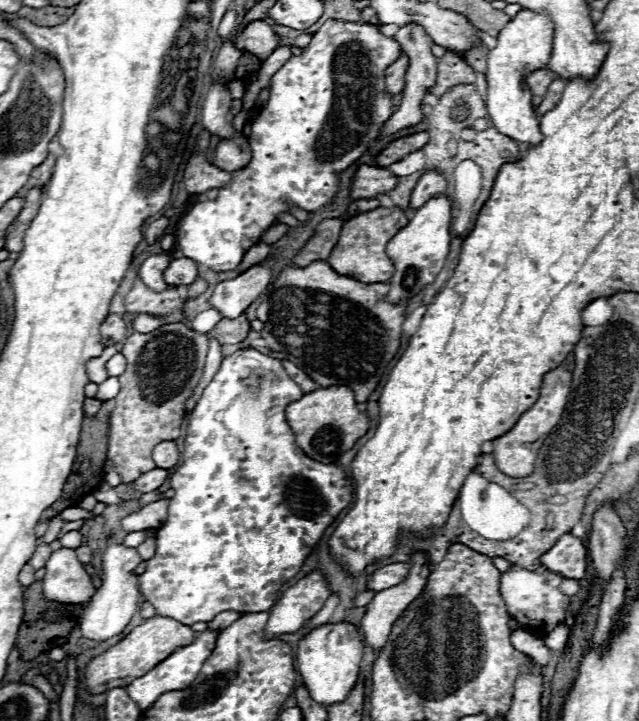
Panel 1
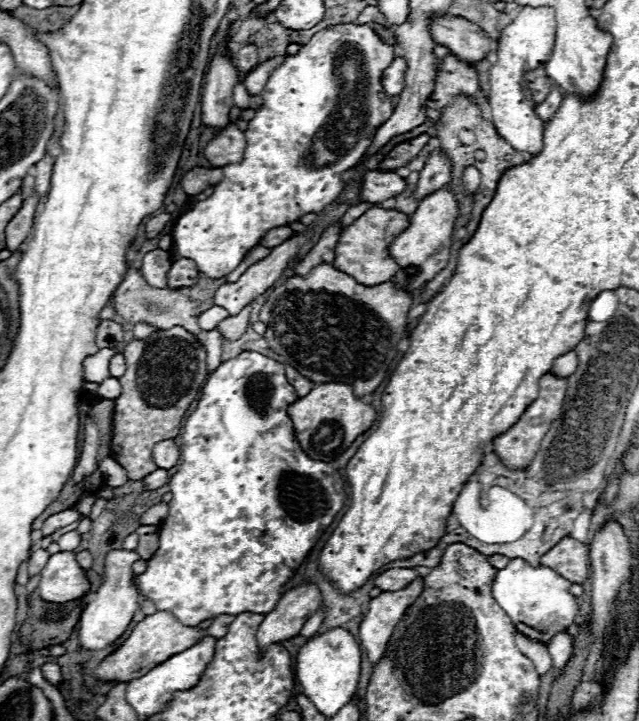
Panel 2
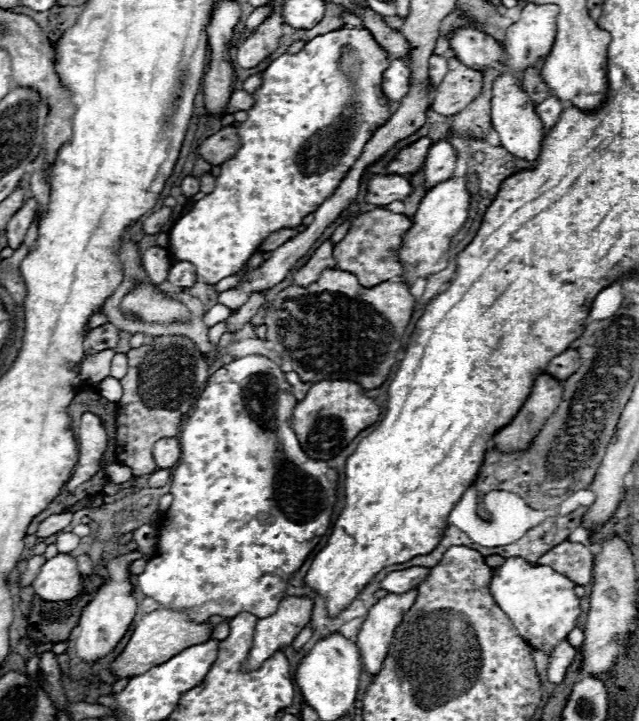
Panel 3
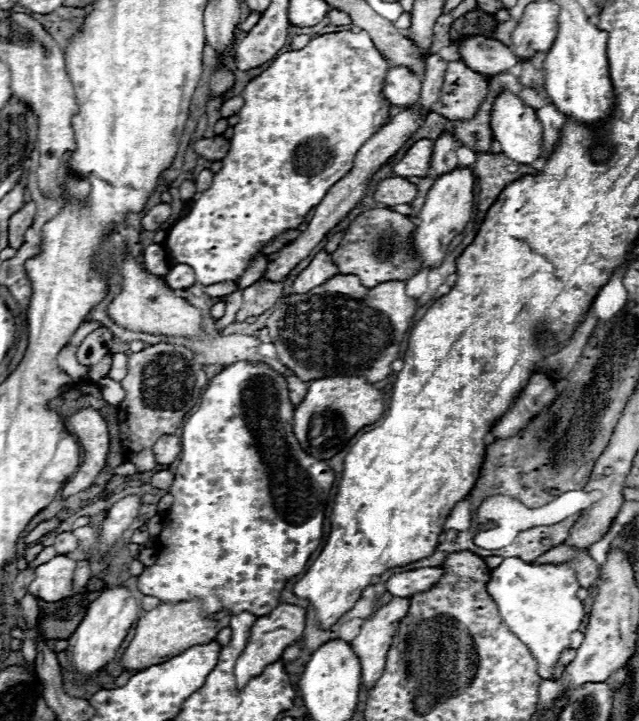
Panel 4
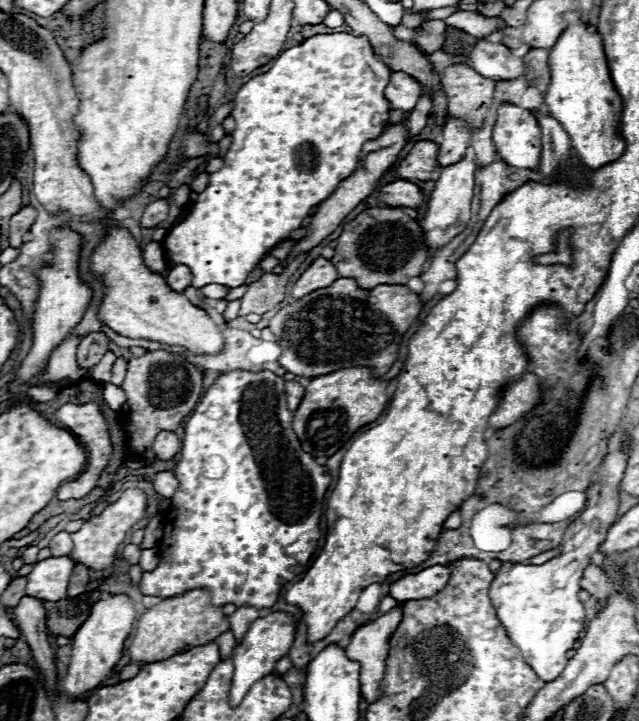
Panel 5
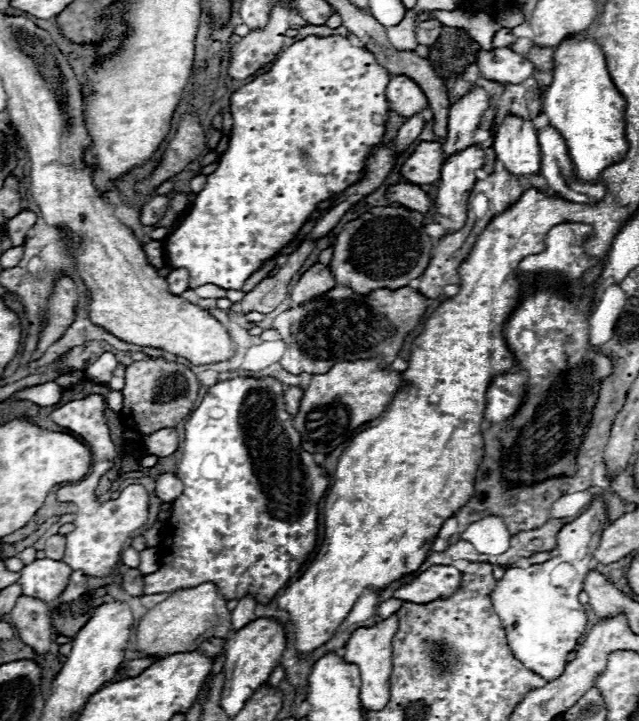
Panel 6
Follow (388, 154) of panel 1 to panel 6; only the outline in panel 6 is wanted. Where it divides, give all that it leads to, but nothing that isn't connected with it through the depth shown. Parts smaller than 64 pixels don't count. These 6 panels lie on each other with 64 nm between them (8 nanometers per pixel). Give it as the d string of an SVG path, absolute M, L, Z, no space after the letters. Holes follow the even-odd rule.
M420 142L400 166L400 174L412 184L434 184L440 180L444 150L438 142Z

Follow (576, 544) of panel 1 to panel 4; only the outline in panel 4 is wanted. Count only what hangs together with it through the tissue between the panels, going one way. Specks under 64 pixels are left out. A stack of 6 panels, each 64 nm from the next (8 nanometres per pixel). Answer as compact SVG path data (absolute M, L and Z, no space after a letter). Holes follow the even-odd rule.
M560 544L552 550L548 550L546 554L538 556L536 558L538 564L554 564L554 562L566 562L568 566L572 566L576 570L576 578L578 578L578 584L582 588L590 588L596 578L598 578L598 564L596 560L586 552L586 550L576 550L572 546L566 546L566 544Z

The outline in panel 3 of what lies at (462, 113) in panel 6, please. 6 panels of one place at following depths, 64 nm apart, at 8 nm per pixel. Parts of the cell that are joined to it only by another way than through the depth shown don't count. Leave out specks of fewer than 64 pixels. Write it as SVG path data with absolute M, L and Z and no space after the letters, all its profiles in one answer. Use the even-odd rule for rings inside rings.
M446 140L436 142L436 144L428 150L426 162L424 162L424 166L422 166L424 186L430 190L430 188L434 188L436 184L440 184L440 182L452 178L454 166L456 166L454 148L452 148Z

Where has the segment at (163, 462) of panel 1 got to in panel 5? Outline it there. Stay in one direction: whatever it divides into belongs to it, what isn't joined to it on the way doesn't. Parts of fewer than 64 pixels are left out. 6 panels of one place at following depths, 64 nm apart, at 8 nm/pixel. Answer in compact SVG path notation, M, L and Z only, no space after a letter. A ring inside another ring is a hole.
M160 432L152 444L152 452L158 460L170 460L180 452L180 438L174 432Z

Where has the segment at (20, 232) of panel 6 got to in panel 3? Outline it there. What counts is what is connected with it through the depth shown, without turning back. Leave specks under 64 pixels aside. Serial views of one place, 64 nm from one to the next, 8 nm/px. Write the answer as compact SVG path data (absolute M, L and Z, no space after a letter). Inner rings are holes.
M30 198L24 202L24 206L10 218L8 226L6 226L6 238L8 238L8 246L12 250L20 248L22 246L22 240L26 236L26 230L28 226L32 224L34 220L34 214L36 214L36 208L38 208L38 202L36 198Z

